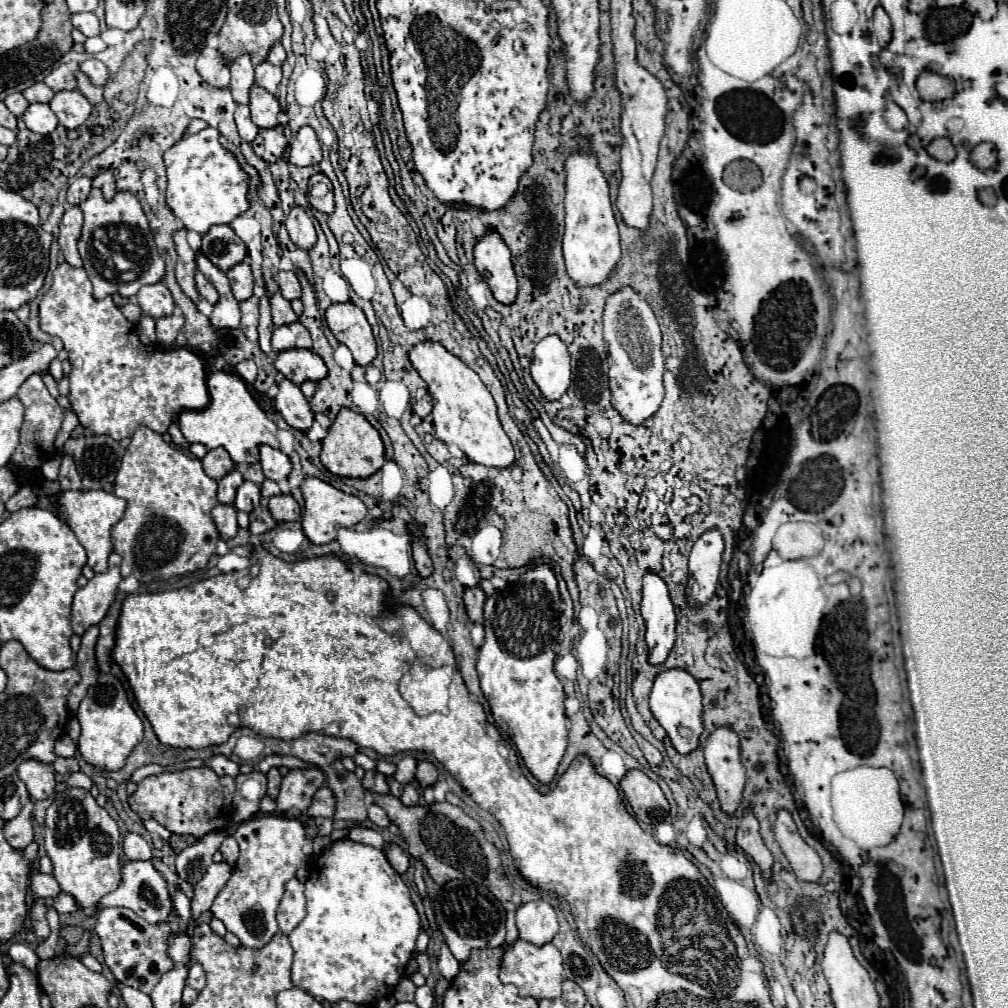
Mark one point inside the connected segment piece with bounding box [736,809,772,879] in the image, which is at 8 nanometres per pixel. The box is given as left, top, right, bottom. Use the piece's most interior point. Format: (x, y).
(748, 838)

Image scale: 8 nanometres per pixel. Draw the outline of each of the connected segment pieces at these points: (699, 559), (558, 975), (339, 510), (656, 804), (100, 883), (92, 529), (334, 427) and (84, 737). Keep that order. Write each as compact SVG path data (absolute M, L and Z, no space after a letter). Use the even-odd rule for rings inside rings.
M720 529L704 531L690 551L690 583L688 605L706 605L718 585L718 573L724 553Z
M518 939L516 943L508 945L508 951L504 953L504 965L500 969L500 981L516 985L522 997L532 995L536 999L556 999L562 993L562 981L564 981L562 955L552 943L536 947L528 941Z
M306 477L302 483L302 495L304 495L304 515L302 515L302 529L306 537L316 543L330 543L338 537L338 531L344 527L354 527L366 517L366 505L356 495L346 495L344 491L334 489L332 485L320 481L318 477Z
M638 769L628 771L626 777L620 781L620 787L640 821L656 825L668 817L668 799L664 797L660 785L652 781L646 773Z
M68 787L64 793L58 793L52 805L46 811L46 835L44 847L54 865L54 877L60 883L64 893L76 897L78 905L92 915L96 911L96 901L108 893L112 893L120 885L120 831L116 821L108 815L104 807L98 807L96 799L90 791L80 787Z
M68 491L58 495L58 507L60 507L58 517L72 527L78 541L84 545L88 553L88 565L96 573L106 573L108 557L112 553L110 529L124 517L126 499L120 499L114 493L106 493L106 491Z
M348 407L340 409L336 421L328 429L328 437L322 441L322 453L320 453L322 465L340 477L358 477L366 479L374 475L382 465L386 463L384 457L384 443L380 433L368 423L368 419L362 413L356 413Z
M110 673L100 675L98 683L88 687L88 693L80 703L76 717L82 725L78 751L88 763L96 765L98 769L122 769L130 751L142 741L142 719L136 715L122 681Z

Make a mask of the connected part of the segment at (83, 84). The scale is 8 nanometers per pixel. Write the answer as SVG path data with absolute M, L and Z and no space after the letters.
M76 73L76 79L78 79L78 89L80 93L92 103L92 105L98 105L104 101L104 95L102 95L102 89L100 87L94 87L88 77L84 77L84 73Z

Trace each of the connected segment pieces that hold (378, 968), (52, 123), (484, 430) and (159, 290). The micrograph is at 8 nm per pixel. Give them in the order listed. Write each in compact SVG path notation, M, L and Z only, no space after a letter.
M350 839L334 841L320 853L306 881L306 917L288 933L294 949L292 983L312 993L318 1001L336 1003L348 999L356 1005L374 1005L378 997L382 997L384 985L390 985L392 995L394 987L404 977L406 963L416 947L418 931L420 915L410 899L410 889L392 869L386 853Z
M32 103L32 105L26 109L26 113L24 113L22 119L24 119L24 123L26 123L26 127L28 127L30 131L40 133L40 135L52 133L52 131L56 129L56 125L58 125L56 115L54 115L52 109L50 109L48 105L44 105L44 103Z
M434 341L416 345L416 349L412 349L410 353L410 361L420 377L428 383L428 391L434 397L432 419L436 437L442 443L458 445L468 455L468 459L478 465L498 469L514 465L514 447L498 421L496 403L480 377L464 361L460 361Z
M164 283L146 285L144 289L138 291L136 299L138 299L138 305L144 311L144 315L150 315L156 319L172 315L172 311L174 311L172 293L168 291L168 287Z

